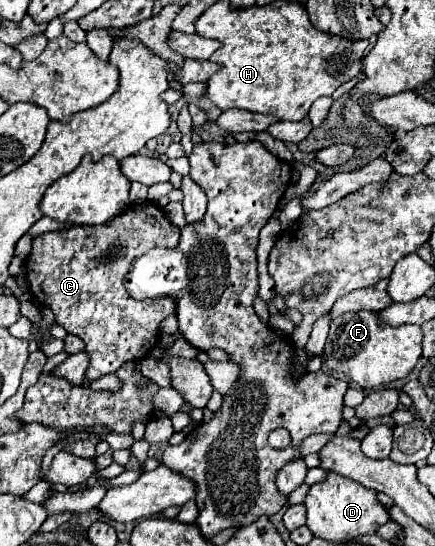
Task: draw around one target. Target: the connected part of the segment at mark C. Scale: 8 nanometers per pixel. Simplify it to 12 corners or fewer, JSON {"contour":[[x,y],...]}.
{"contour":[[145,202],[33,238],[29,290],[85,342],[89,382],[157,346],[175,300],[127,262],[181,230]]}

